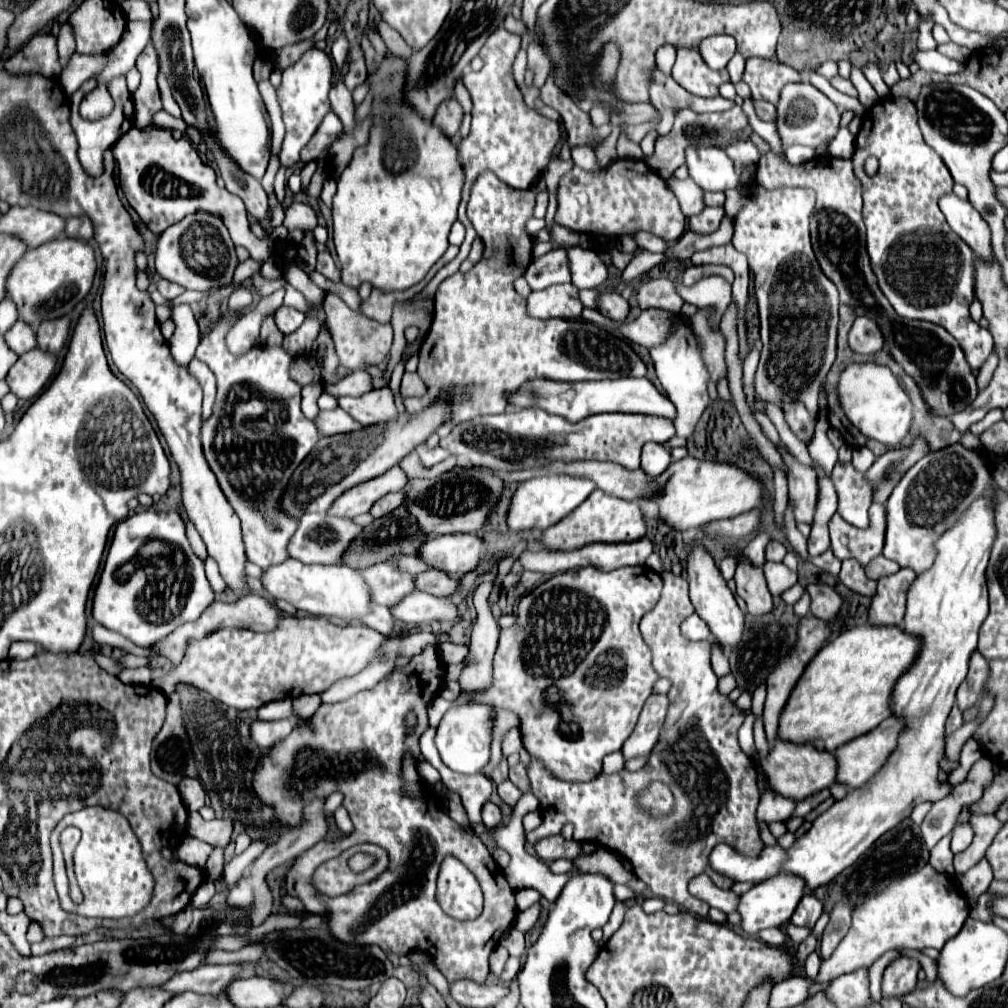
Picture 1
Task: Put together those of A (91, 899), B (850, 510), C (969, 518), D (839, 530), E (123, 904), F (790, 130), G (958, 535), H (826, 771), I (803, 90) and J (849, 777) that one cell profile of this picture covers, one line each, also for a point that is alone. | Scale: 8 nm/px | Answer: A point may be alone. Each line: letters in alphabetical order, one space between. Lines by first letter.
A E
B
C G
D
F I
H
J

